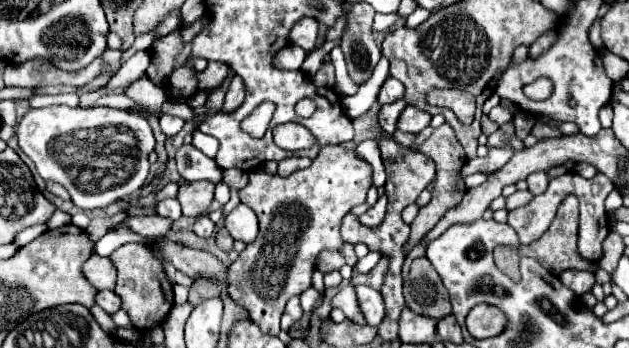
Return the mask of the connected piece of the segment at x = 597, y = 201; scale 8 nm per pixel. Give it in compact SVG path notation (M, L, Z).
M567 171L565 175L561 175L561 177L557 177L557 179L553 179L549 183L549 193L551 193L553 199L563 199L569 193L575 193L579 197L581 217L579 217L578 224L577 247L581 257L587 259L587 261L593 261L593 263L601 259L601 255L603 255L601 245L603 245L603 241L605 241L605 237L609 233L609 221L607 221L607 215L605 215L603 201L611 191L613 191L613 183L603 173L597 173L593 179L585 179L575 171Z

